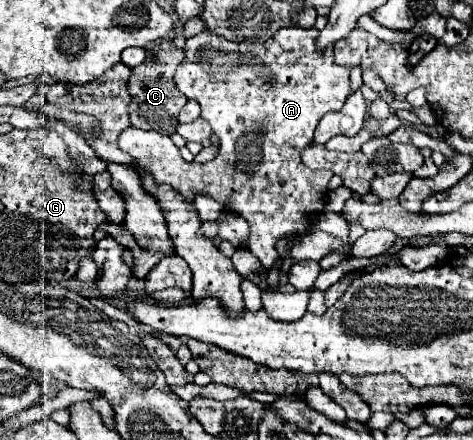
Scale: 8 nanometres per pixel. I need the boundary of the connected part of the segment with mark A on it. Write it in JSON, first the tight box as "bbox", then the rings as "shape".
{"bbox":[119,28,349,266],"shape":[[[285,28],[285,30],[279,30],[271,40],[267,40],[265,44],[257,44],[257,46],[267,46],[265,50],[249,50],[249,52],[235,52],[235,50],[229,50],[229,48],[219,48],[219,38],[215,34],[197,34],[193,38],[187,40],[185,44],[185,60],[177,66],[175,70],[175,84],[177,88],[185,94],[189,100],[197,100],[199,106],[201,106],[201,116],[203,120],[213,128],[213,132],[219,136],[219,154],[215,160],[211,162],[205,162],[205,164],[197,164],[197,162],[181,162],[179,160],[179,152],[175,148],[175,144],[171,142],[169,136],[159,136],[157,132],[145,132],[145,130],[139,130],[139,128],[125,128],[121,134],[119,134],[119,148],[127,154],[131,154],[135,158],[135,162],[147,172],[153,176],[153,180],[157,184],[169,184],[173,186],[173,190],[177,190],[181,196],[183,196],[183,202],[187,206],[193,206],[195,204],[195,196],[209,196],[213,200],[217,200],[221,206],[225,206],[229,212],[235,212],[239,216],[243,216],[249,224],[249,236],[245,240],[245,248],[257,256],[261,262],[265,262],[265,266],[273,266],[273,258],[277,258],[277,241],[282,238],[292,240],[297,238],[299,234],[297,232],[305,232],[309,230],[311,222],[317,218],[317,210],[321,210],[321,206],[325,208],[325,196],[327,196],[327,184],[333,176],[333,172],[323,172],[323,170],[311,170],[307,168],[303,162],[301,162],[301,150],[305,146],[309,146],[313,142],[313,132],[315,132],[315,126],[317,122],[331,110],[341,110],[341,106],[345,104],[347,96],[349,96],[349,72],[343,70],[341,66],[337,66],[333,62],[333,46],[329,46],[329,50],[325,50],[325,54],[317,54],[317,50],[313,50],[313,38],[317,38],[317,30],[311,28],[311,30],[301,30],[301,28]]]}

